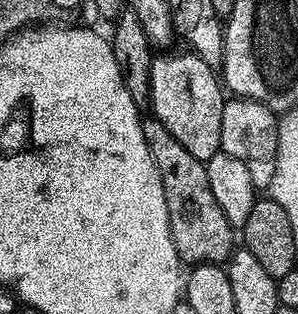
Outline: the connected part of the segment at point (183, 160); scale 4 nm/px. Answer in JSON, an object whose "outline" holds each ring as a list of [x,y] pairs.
{"outline":[[[154,116],[143,118],[145,140],[151,149],[161,184],[165,188],[165,204],[169,208],[169,228],[180,259],[187,264],[201,262],[226,263],[237,246],[236,231],[225,220],[225,212],[209,189],[209,176],[204,162],[186,150]]]}

